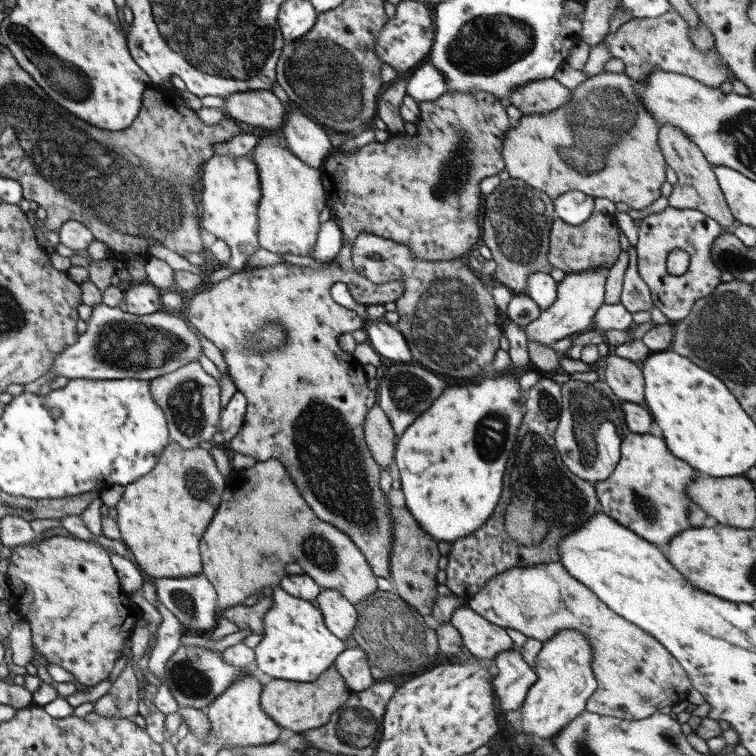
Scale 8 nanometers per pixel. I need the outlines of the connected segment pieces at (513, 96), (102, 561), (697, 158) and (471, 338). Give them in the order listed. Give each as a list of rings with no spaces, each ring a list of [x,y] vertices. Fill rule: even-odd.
[[[543,78],[543,80],[533,80],[519,88],[513,88],[507,98],[509,98],[509,104],[519,108],[523,114],[531,114],[531,112],[555,110],[561,104],[565,104],[569,96],[571,92],[563,88],[557,80]]]
[[[69,534],[69,538],[65,538],[65,536],[51,536],[51,538],[45,538],[43,542],[39,542],[39,546],[33,546],[33,548],[31,546],[17,546],[17,548],[13,548],[13,552],[11,552],[11,566],[9,566],[7,578],[9,578],[9,592],[11,592],[11,600],[9,602],[11,602],[13,610],[17,610],[21,614],[21,620],[25,620],[29,624],[29,628],[31,628],[31,642],[45,656],[45,660],[53,662],[53,664],[57,664],[57,666],[61,666],[65,670],[69,670],[77,678],[77,682],[85,684],[87,688],[93,688],[99,682],[107,680],[107,676],[113,670],[113,662],[121,656],[123,644],[133,634],[133,628],[143,620],[141,610],[131,602],[131,596],[123,590],[123,586],[121,586],[121,582],[117,578],[117,572],[111,566],[107,550],[101,548],[101,544],[97,544],[95,538],[91,538],[91,540],[79,540],[79,538],[71,536],[71,534]]]
[[[665,122],[665,124],[659,126],[657,146],[659,146],[659,152],[663,156],[663,162],[677,176],[677,182],[673,184],[671,194],[667,196],[667,206],[671,206],[675,210],[701,210],[705,216],[709,216],[709,218],[717,220],[721,226],[725,226],[731,234],[735,218],[729,212],[725,196],[723,196],[723,192],[717,184],[715,172],[711,170],[711,162],[707,162],[703,158],[703,154],[697,150],[697,146],[691,142],[691,138],[679,126],[675,126],[671,122]]]
[[[359,234],[355,238],[351,258],[355,270],[373,284],[403,278],[405,292],[395,300],[395,312],[399,314],[395,328],[407,338],[407,346],[415,356],[417,366],[423,366],[433,374],[463,378],[479,374],[485,364],[493,362],[493,356],[499,350],[497,340],[503,334],[499,310],[487,284],[483,284],[463,260],[413,260],[405,246],[373,234]]]

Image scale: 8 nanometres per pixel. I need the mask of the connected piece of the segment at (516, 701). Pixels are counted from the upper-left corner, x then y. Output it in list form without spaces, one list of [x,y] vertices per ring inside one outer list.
[[[519,650],[497,654],[493,658],[497,676],[493,678],[493,696],[497,698],[499,714],[519,710],[527,698],[527,690],[535,684],[537,674],[519,656]]]

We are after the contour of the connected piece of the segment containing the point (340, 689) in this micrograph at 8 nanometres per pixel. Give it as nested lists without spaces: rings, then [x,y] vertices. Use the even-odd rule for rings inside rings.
[[[331,666],[315,682],[309,684],[281,682],[281,680],[267,682],[261,690],[259,706],[267,714],[267,718],[271,718],[279,728],[289,728],[295,734],[301,734],[307,730],[323,728],[327,722],[333,722],[337,710],[349,700],[349,696],[351,696],[349,686],[343,682],[341,674]]]

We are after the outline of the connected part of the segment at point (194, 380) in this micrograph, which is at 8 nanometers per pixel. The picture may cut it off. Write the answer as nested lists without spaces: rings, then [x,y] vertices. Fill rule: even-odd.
[[[189,362],[175,372],[153,378],[149,382],[149,392],[153,400],[161,406],[173,444],[181,448],[195,448],[199,442],[211,442],[213,432],[219,428],[221,420],[221,386],[219,382],[201,370],[199,362]]]

